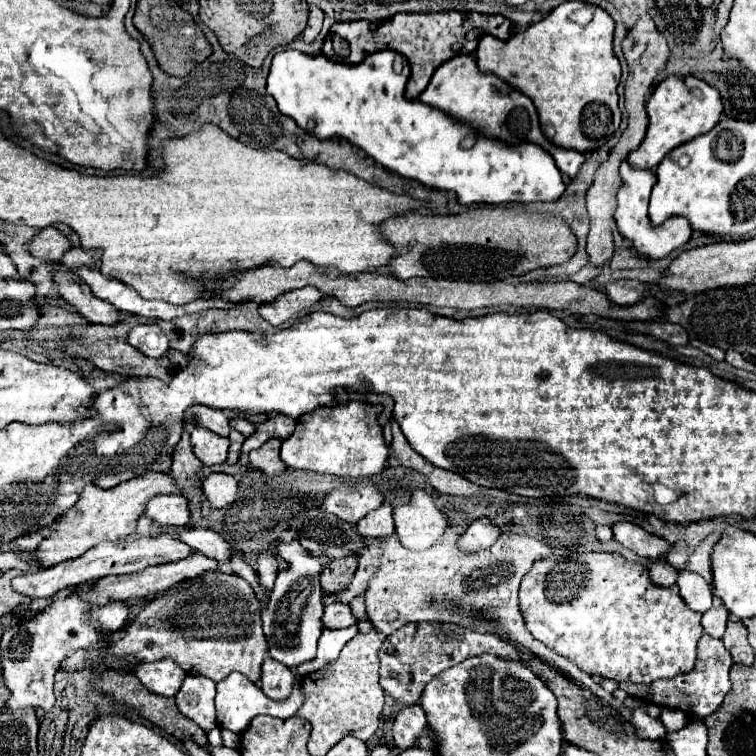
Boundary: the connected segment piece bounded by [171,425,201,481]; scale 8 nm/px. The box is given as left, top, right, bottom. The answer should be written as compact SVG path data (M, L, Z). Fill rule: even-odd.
M185 425L181 441L173 451L173 465L171 465L171 473L175 473L175 477L183 477L183 481L187 481L187 477L191 477L191 473L195 473L195 469L199 469L201 465L201 461L193 453L189 435L191 435L189 425Z

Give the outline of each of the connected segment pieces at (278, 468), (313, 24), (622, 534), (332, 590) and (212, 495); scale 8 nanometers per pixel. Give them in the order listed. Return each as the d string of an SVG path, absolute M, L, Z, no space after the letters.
M269 439L259 449L253 449L249 453L251 467L263 471L269 477L281 475L285 471L285 463L279 457L279 447L281 447L281 439Z
M309 5L309 21L307 21L307 29L303 31L305 43L315 41L315 37L321 31L321 23L323 23L323 11L317 5Z
M627 521L613 525L613 535L615 535L615 541L619 541L623 547L651 561L665 557L669 551L669 543L665 539L649 535L645 529Z
M355 557L331 561L323 569L323 577L321 577L321 585L323 585L325 595L335 595L335 593L345 591L349 587L351 579L353 579L355 569L357 569L357 559Z
M213 473L211 477L207 477L207 481L203 481L201 487L203 487L203 493L205 493L207 501L211 503L211 507L221 509L235 501L239 483L235 477L227 477L225 473Z

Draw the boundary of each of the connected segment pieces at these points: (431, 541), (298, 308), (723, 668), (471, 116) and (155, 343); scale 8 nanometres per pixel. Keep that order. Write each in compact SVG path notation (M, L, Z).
M415 491L415 505L395 509L395 531L403 547L421 551L435 545L447 529L445 515L425 491Z
M307 285L303 289L293 289L291 293L285 293L283 297L279 297L279 301L273 303L263 303L259 307L259 315L269 321L271 325L281 325L285 321L289 321L291 317L299 315L303 309L313 307L323 295L319 293L319 289Z
M703 633L699 639L699 645L697 645L697 663L695 663L693 671L683 673L675 679L657 679L651 685L637 685L631 681L623 681L623 683L619 683L619 689L627 691L631 697L635 697L639 701L659 705L659 707L681 709L693 719L705 719L723 703L725 695L731 691L731 681L729 681L731 665L733 665L733 661L731 661L731 655L727 653L727 649L723 647L723 641L713 639L707 633Z
M459 53L455 55L451 61L445 61L431 77L427 89L419 95L419 101L433 105L437 109L443 109L447 115L457 117L459 121L471 123L475 129L479 129L481 133L487 133L487 137L495 137L507 143L537 143L541 145L547 153L553 155L559 171L563 175L569 175L571 179L577 175L579 167L585 161L585 155L575 151L575 149L563 149L553 145L539 127L539 117L535 111L533 101L523 95L521 91L517 91L515 87L511 87L507 81L503 81L501 77L493 75L493 73L483 73L477 67L477 57Z
M151 323L151 325L135 325L131 329L127 341L135 349L139 349L143 355L153 357L153 359L161 359L169 351L169 341L167 341L165 333L159 329L159 325L155 325L155 323Z

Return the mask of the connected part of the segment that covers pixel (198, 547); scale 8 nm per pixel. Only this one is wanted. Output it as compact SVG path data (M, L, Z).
M175 527L175 535L177 539L181 539L183 543L187 543L191 549L205 553L207 557L215 557L215 561L219 561L219 565L229 563L231 559L231 547L229 543L215 531L211 529L203 529L203 527Z

